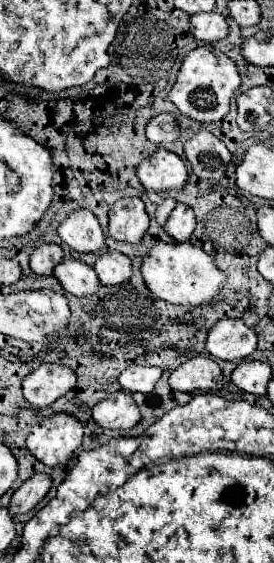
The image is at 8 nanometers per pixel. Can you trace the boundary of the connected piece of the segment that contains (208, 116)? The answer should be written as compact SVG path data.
M194 48L186 54L182 68L178 72L178 80L168 92L168 100L188 118L198 122L214 122L222 120L230 110L230 96L238 90L240 76L236 70L236 64L214 48Z

